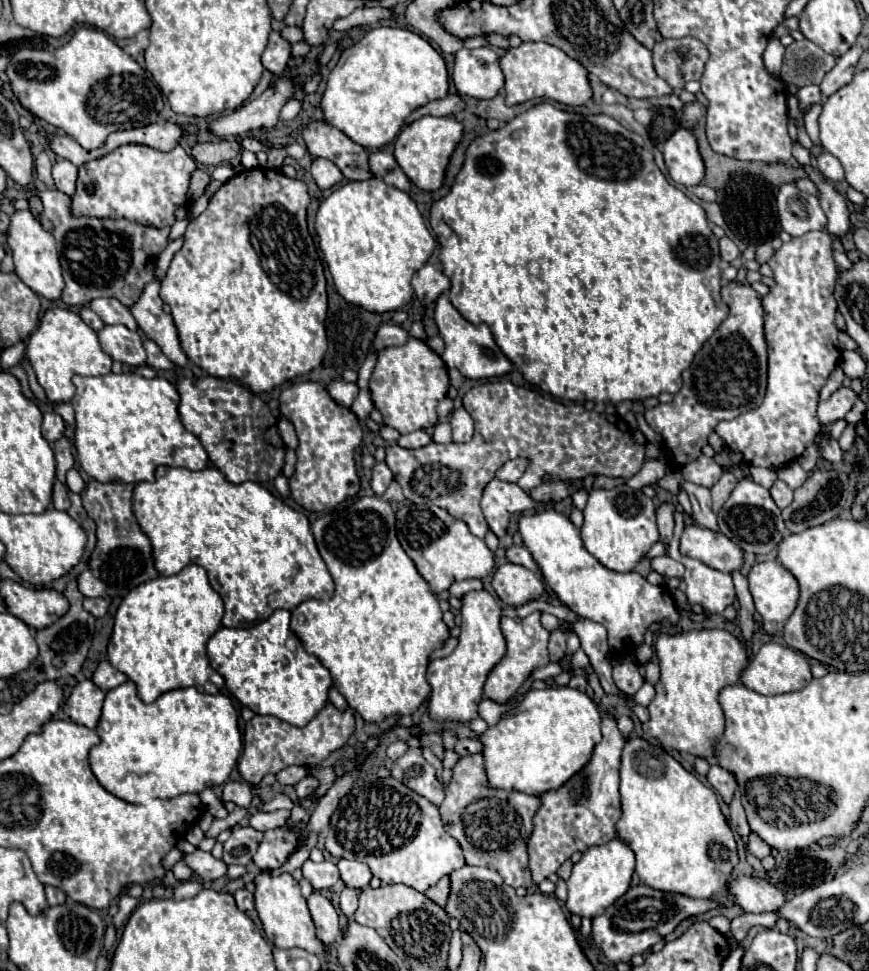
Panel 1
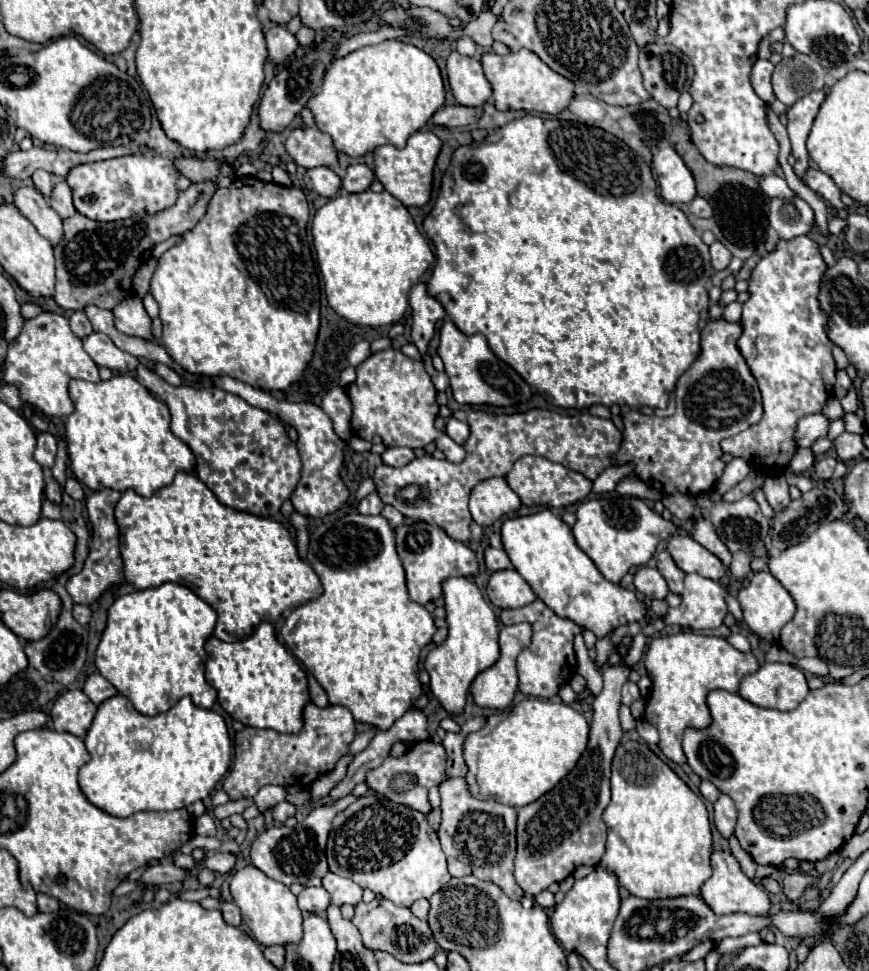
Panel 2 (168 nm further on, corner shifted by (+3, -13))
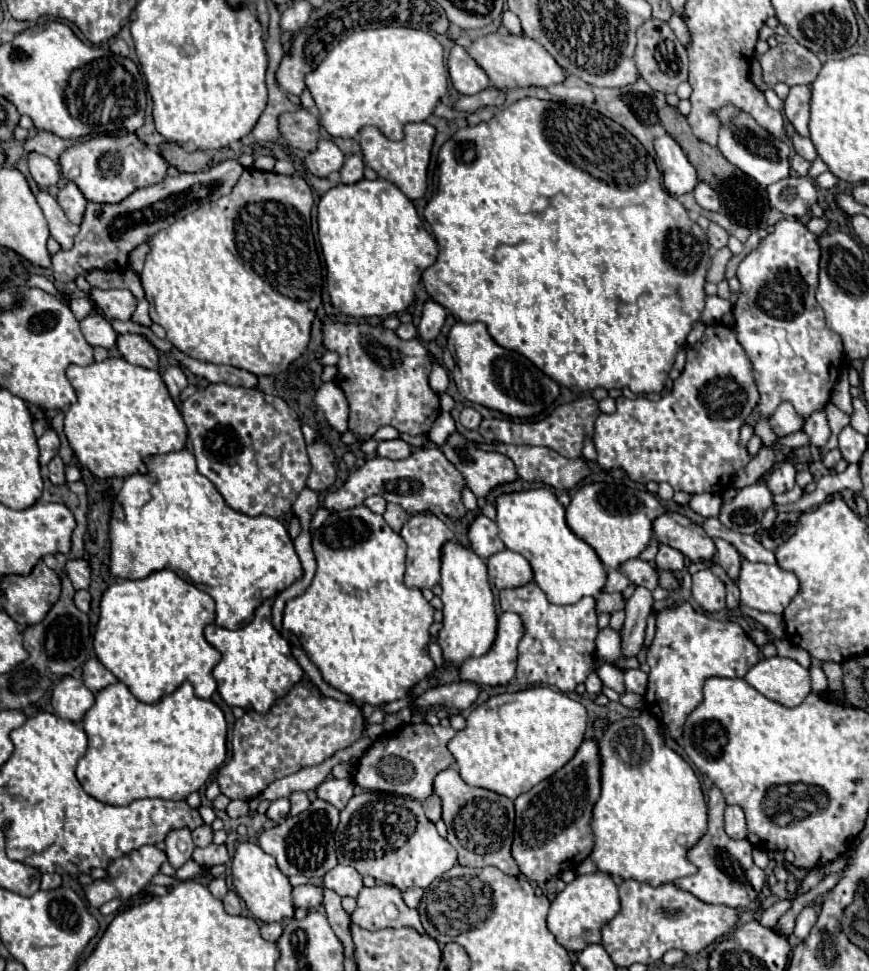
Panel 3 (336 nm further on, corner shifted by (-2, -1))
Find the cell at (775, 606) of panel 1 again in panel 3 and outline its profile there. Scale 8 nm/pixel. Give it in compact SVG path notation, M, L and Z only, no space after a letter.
M742 560L738 588L740 602L748 608L782 614L790 600L798 594L800 582L794 572L788 572L778 564Z

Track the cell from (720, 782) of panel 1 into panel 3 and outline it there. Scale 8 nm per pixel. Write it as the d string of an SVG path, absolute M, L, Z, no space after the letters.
M726 806L724 810L724 828L730 838L746 838L746 818L740 806Z

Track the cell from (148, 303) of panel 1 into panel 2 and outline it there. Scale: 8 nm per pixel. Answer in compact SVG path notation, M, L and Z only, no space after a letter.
M125 298L117 308L113 308L115 328L129 336L139 336L147 340L155 340L151 336L151 318L147 316L143 302L139 298Z

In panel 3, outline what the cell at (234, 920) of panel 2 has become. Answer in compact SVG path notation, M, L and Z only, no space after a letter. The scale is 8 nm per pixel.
M228 892L222 902L224 902L224 908L226 908L228 914L240 914L242 906L240 906L240 898L238 898L236 892Z

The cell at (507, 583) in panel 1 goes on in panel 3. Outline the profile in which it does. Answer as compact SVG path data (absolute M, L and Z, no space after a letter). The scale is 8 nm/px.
M502 550L488 558L488 576L498 590L520 588L534 580L530 562L522 554L510 550Z

